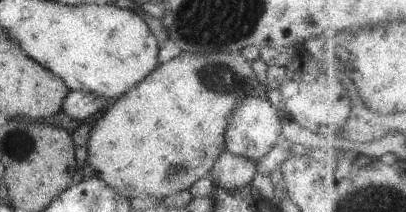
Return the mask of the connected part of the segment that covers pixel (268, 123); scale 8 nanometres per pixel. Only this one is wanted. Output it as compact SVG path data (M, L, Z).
M247 96L236 105L225 130L225 150L233 155L260 162L282 139L281 119L278 109L266 96Z

